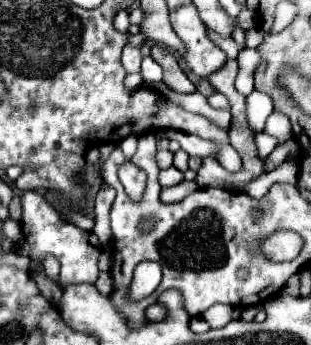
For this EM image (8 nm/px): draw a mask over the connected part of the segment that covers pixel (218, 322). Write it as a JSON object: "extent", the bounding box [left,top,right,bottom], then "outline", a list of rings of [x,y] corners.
{"extent":[203,305,241,329],"outline":[[[213,305],[211,309],[207,309],[203,313],[203,319],[213,327],[213,329],[219,329],[219,327],[225,327],[229,321],[237,319],[241,315],[241,309],[239,307],[231,307],[231,305]]]}

